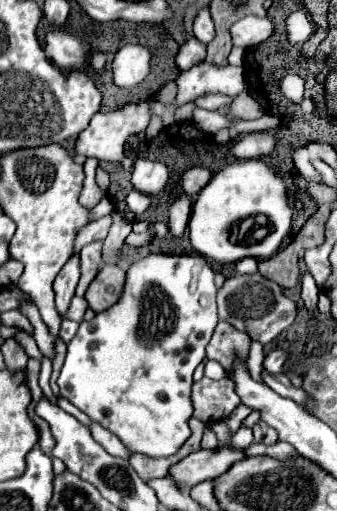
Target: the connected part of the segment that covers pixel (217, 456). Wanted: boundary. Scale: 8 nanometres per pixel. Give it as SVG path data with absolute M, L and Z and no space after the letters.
M219 446L213 450L197 450L183 458L179 464L171 468L171 476L181 488L191 488L203 480L213 480L225 474L235 462L243 460L245 452L239 448L229 448L229 446Z

